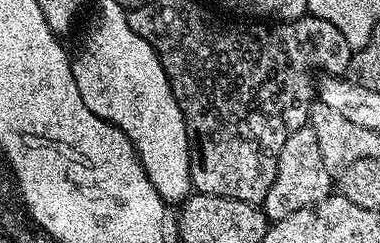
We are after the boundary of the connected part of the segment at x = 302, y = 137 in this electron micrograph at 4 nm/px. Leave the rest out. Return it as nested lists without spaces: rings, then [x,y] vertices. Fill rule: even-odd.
[[[307,124],[291,132],[291,136],[287,136],[287,144],[283,144],[283,152],[279,152],[275,184],[271,184],[271,192],[267,192],[263,203],[268,221],[278,222],[291,216],[291,212],[299,212],[299,208],[311,208],[328,198],[331,193],[329,178],[331,172],[327,164],[323,164],[323,155],[319,153],[319,136],[315,136],[313,127]]]

